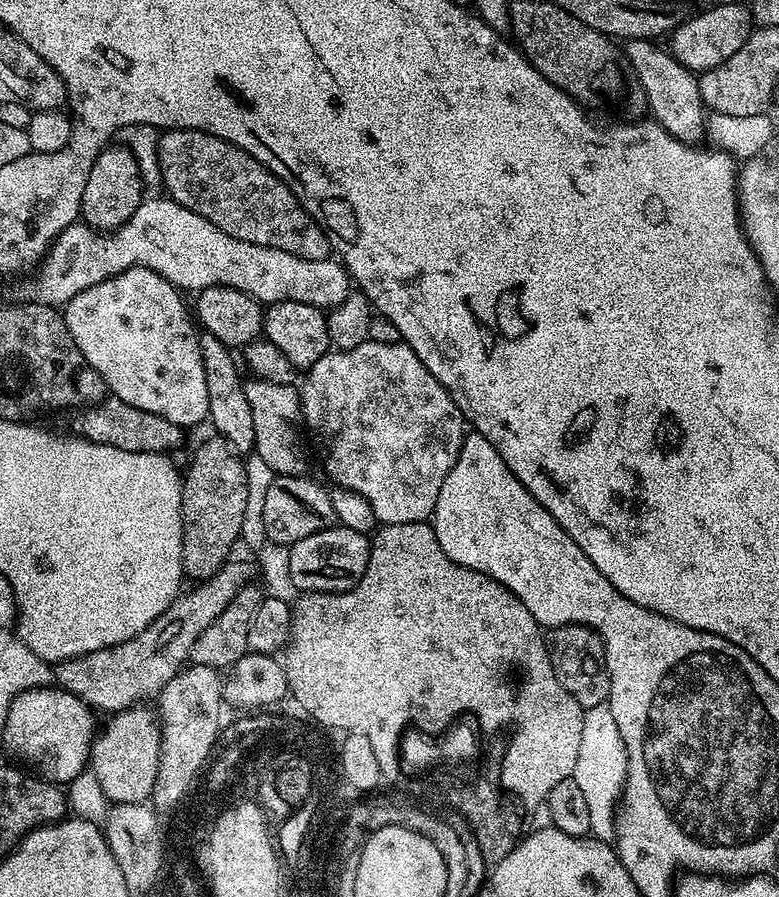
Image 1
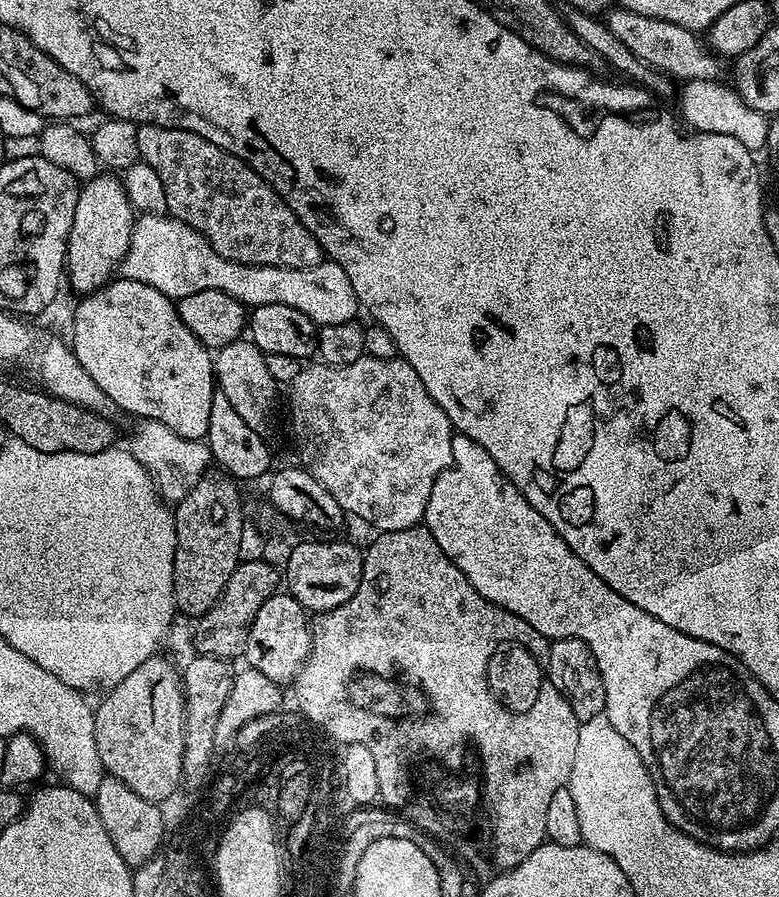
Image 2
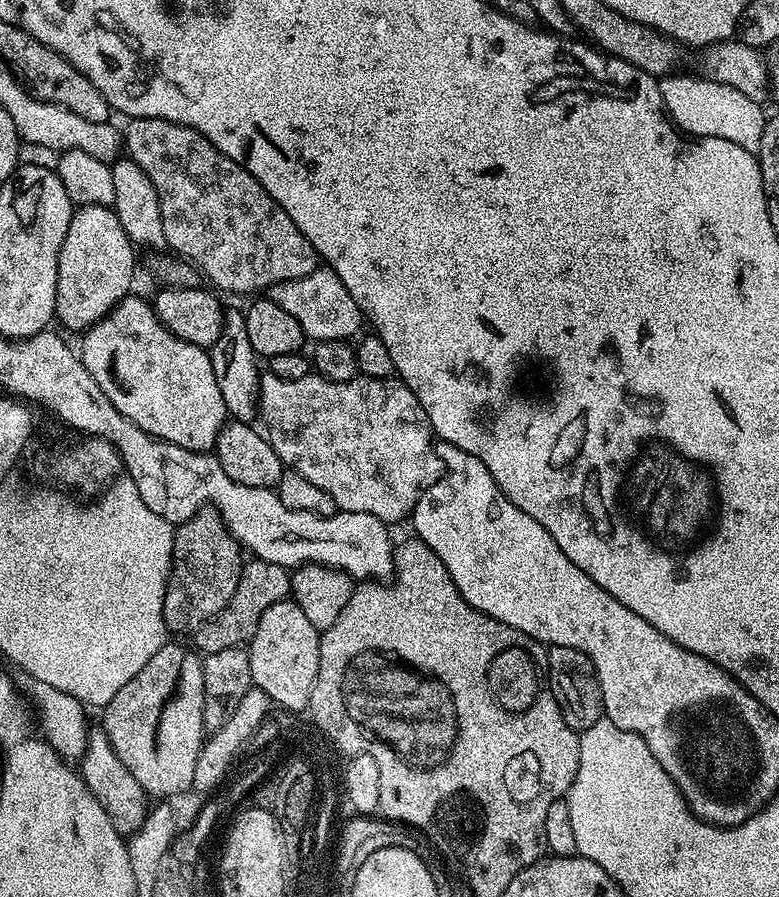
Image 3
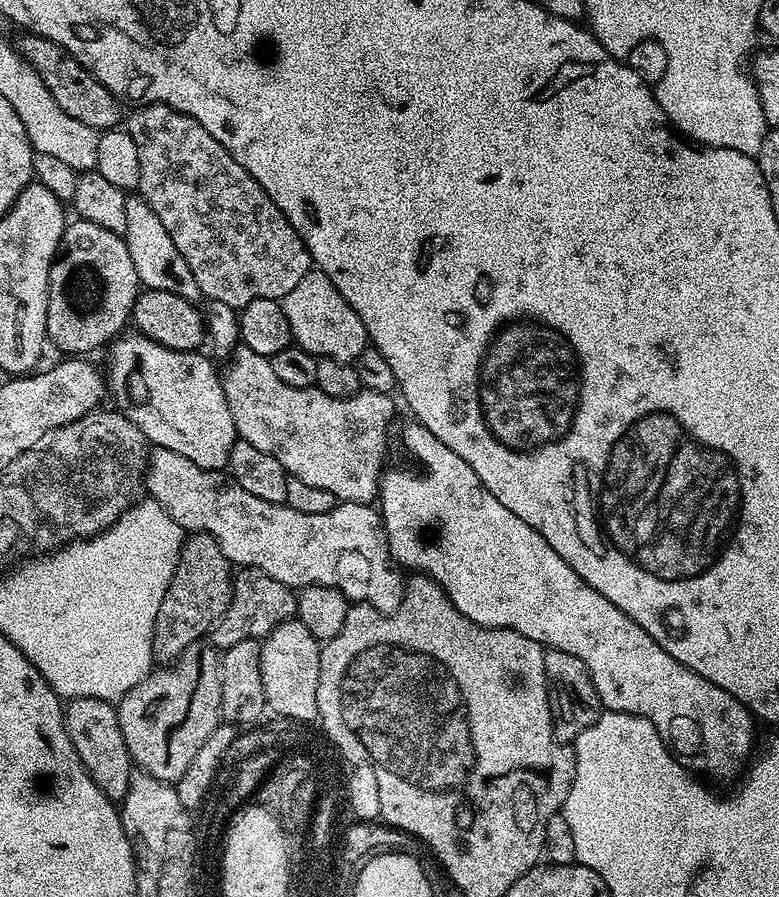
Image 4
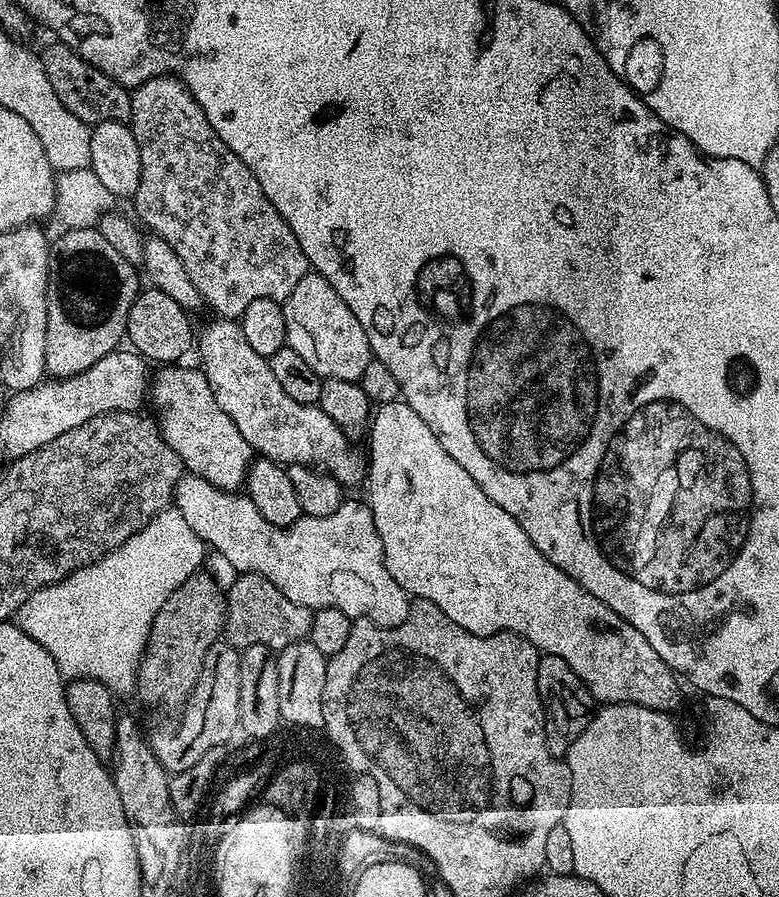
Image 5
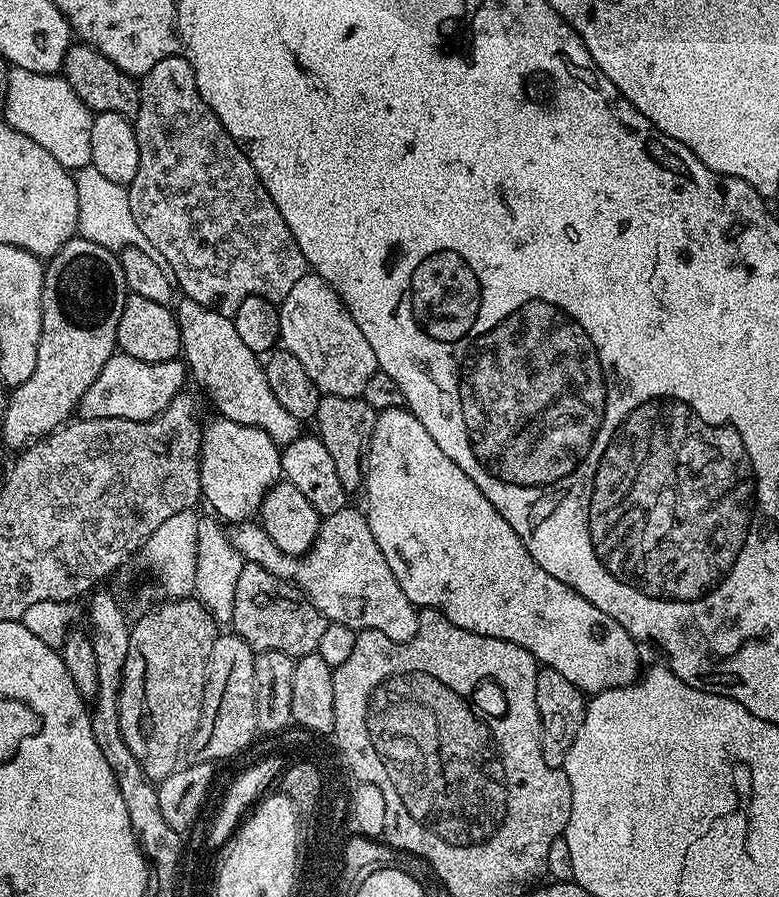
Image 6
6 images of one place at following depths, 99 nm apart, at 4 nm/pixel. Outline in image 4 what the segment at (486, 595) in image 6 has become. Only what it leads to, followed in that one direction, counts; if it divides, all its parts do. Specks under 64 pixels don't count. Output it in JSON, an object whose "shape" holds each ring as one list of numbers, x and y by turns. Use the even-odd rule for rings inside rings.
{"shape":[[409,422,400,432,400,440,404,443,405,450,424,467,424,472,407,472,404,468,389,467,380,478,378,511,380,517,384,519,384,532,388,535,388,553,401,569,413,568,411,570,413,573,427,574,433,580,437,580,442,586,442,590,450,598,450,602,454,602,457,610,478,626,509,628,518,634,526,634,526,638,543,644,545,649,566,650,566,654,574,654,578,658,582,658,582,662,586,662,586,666,590,670,590,678,594,682,601,705,609,712,634,714,649,720,658,730,660,737,664,739,664,744,671,750,672,755,693,773,704,778,736,775,739,777,745,771,746,765,753,755,752,747,756,744,757,724,748,707,742,702,738,702,738,698,734,698,726,690,722,690,722,686,714,686,714,682,706,682,706,678,694,674,694,670,690,670,686,666,682,666,682,662,670,658,670,654,666,654,666,650,662,650,662,646,658,646,658,642,654,642,654,638,650,638,650,634,646,634,646,630,642,630,642,626,638,626,638,622,634,622,626,614,622,614,622,610,618,610,618,606,614,606,614,602,602,598,602,594,598,594,598,590,594,590,594,586,582,582,582,578,578,578,575,570,560,557,558,550,554,550,550,546,550,542,546,542,546,538,542,538,542,534,538,534,538,530,534,530,534,526,522,522,522,518,518,518,518,514,510,514,510,510,506,510,506,506,502,506,502,502,498,502,498,498,494,498,494,494,490,494,490,490,486,490,486,486,482,486,482,478,478,478,478,474,474,474,474,470,470,470,470,466,466,462,462,462,462,458,458,458,458,454,454,454,454,450,450,450,450,446,442,446,442,442,438,442,438,438,434,438,434,434,430,434,430,430,426,430,426,426]]}

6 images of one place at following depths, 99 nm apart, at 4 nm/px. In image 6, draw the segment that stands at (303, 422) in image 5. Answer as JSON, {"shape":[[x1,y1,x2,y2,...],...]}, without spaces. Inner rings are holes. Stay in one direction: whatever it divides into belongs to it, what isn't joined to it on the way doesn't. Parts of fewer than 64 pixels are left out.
{"shape":[[185,296,179,300,174,311,176,321,180,325,180,342,185,365,191,379,193,376,208,392,219,411,217,413,225,420,264,430,266,434,270,434,276,444,281,446,289,444,294,438,300,436,302,434,301,421,292,415,288,415,286,410,278,403,278,398,274,397,273,391,270,390,270,384,266,381,263,363,259,355,243,344,243,339,239,337,232,317,218,314,217,311,212,311]]}

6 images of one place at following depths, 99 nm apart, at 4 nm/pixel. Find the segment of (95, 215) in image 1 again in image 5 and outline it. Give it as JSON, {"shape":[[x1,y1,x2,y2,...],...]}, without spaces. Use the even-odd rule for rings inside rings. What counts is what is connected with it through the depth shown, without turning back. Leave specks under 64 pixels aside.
{"shape":[[69,228,61,231,61,233,61,236,58,237,57,240,53,239,51,241,50,251,48,253,46,346,42,349,43,371,52,378,63,378,66,376,73,376,74,374,82,374,82,370,88,370,90,366,94,366,94,362,98,362,98,358,106,358,106,354,117,351,117,349,121,347,122,341,126,336,126,322,128,321,128,315,130,314,130,306,134,306,134,298,142,290,142,280,138,275,137,265,126,262,126,258,122,258,122,254,118,254,118,250,114,250,114,246,110,246,110,242,106,242,106,238,102,238,102,234,99,230,96,228]]}

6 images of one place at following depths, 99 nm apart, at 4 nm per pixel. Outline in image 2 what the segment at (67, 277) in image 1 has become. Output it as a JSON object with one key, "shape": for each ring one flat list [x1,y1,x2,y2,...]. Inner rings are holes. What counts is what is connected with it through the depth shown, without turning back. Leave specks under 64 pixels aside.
{"shape":[[140,214,135,217,130,246,122,258,118,276,121,280,146,282,146,286,154,286,154,290,162,290,162,294,166,294,174,302,179,302,190,294,198,294,198,290,222,290,222,294,230,294,230,298,252,308,271,304,294,306,294,310,302,310,302,314,306,314,306,318,310,318,318,326,350,324,357,319,358,301,354,294,354,286,350,278,346,278,346,270,342,270,342,266,338,266,336,261,325,259,318,266,309,268,240,264,236,260,222,258,222,254,218,254,214,246,210,246,207,238,198,230,186,226,186,222,176,220,167,214]]}

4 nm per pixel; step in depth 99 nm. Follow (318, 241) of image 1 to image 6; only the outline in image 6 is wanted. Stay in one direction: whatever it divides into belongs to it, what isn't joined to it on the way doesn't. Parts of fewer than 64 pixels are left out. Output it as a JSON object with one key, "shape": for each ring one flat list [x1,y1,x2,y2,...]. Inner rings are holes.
{"shape":[[184,56,162,58,154,62,154,66,145,76,139,77,138,83,140,105,138,114,134,118,138,142,138,172,134,180,127,184,127,189,130,198,130,214,134,214,134,222,138,222,138,230,146,234,148,248,167,265,179,291,181,288,180,292,185,297,193,299,194,302,212,311,217,311,218,314,235,316,238,306,242,306,242,302,246,302,246,298,251,296,261,296,273,302,282,302,286,294,290,294,294,282,298,282,298,278,302,278,309,271,308,263,304,261,302,250,298,250,298,242,294,242,294,234,290,234,290,226,286,226,286,218,282,218,278,206,274,206,274,198,268,193,266,186,262,186,254,166,250,166,250,158,236,145,234,138,230,138,230,134,224,129,224,124,218,122,214,110,206,106,198,90,198,82,194,78,194,70,190,62,186,62]]}

